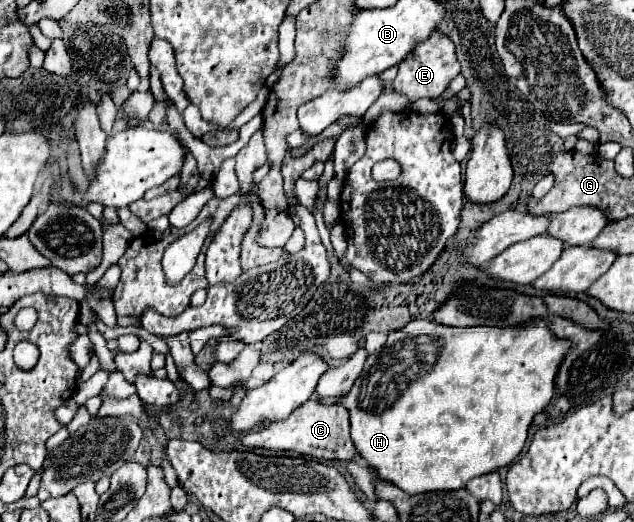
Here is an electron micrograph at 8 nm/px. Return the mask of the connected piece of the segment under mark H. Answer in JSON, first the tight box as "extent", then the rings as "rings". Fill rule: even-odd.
{"extent":[343,318,571,494],"rings":[[[531,318],[529,322],[521,326],[469,326],[469,328],[455,328],[455,326],[443,326],[431,320],[413,320],[407,326],[395,330],[389,334],[385,346],[379,352],[373,352],[367,356],[367,362],[363,366],[363,372],[355,380],[351,392],[343,400],[343,404],[349,408],[351,414],[351,440],[359,454],[369,462],[369,466],[383,478],[405,490],[407,494],[419,494],[419,492],[431,492],[431,490],[459,490],[463,488],[471,478],[483,476],[491,470],[497,470],[501,466],[509,466],[519,452],[525,446],[527,430],[535,414],[543,412],[545,406],[555,396],[555,378],[559,372],[561,362],[565,360],[567,352],[571,348],[569,340],[561,340],[551,332],[551,324],[547,318]]]}

